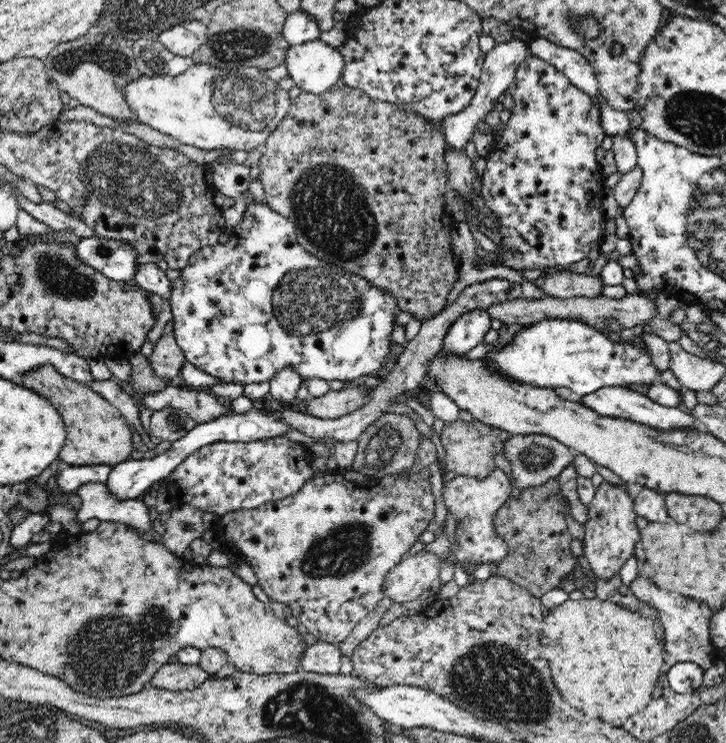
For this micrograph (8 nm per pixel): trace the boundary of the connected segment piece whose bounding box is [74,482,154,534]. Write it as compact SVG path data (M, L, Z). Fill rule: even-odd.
M88 483L77 492L82 498L82 506L74 517L76 524L82 524L90 518L101 521L121 522L130 526L139 534L153 531L151 511L140 498L121 501L108 495L106 483Z

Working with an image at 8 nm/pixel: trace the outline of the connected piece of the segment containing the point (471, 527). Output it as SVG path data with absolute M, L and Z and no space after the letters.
M496 469L485 479L456 475L450 481L444 482L442 500L455 521L456 532L456 540L451 543L452 558L456 563L450 565L464 570L464 564L496 564L505 558L508 546L504 539L498 537L492 520L496 510L506 504L510 495L510 480L501 469Z

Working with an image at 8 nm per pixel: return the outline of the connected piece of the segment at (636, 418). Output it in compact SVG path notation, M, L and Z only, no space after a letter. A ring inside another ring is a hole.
M607 386L600 387L596 392L590 392L586 396L576 397L578 403L598 413L600 416L625 418L632 422L640 422L644 425L657 428L657 430L674 430L674 428L695 428L697 420L693 415L685 414L680 407L668 408L667 406L654 402L650 397L632 391L626 387Z

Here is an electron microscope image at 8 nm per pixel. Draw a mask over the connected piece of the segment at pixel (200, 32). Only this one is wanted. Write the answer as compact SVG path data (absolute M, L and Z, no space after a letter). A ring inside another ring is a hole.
M188 21L161 32L155 39L175 56L190 58L206 38L207 25L200 21Z

